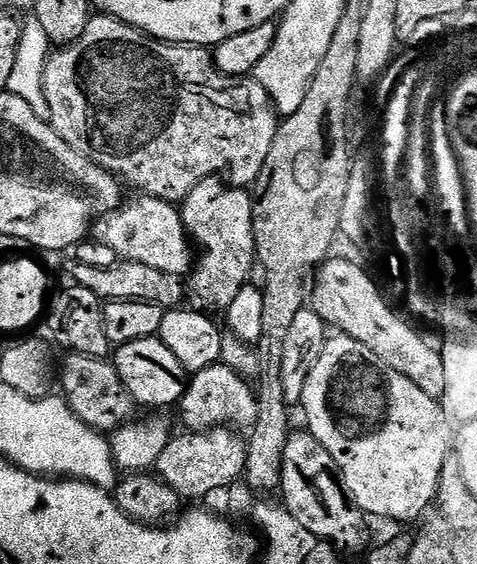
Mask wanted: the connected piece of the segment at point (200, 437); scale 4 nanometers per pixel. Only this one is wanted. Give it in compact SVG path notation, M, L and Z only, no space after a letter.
M221 427L207 431L188 431L185 437L173 436L154 468L155 476L165 481L181 498L196 497L202 499L210 491L224 489L227 485L241 480L246 467L248 454L247 440L239 437L232 427Z

